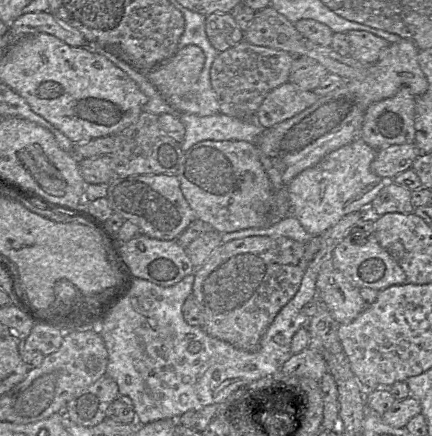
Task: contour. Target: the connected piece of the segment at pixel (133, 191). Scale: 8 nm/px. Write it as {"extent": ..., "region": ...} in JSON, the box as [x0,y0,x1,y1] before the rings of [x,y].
{"extent":[106,175,196,240],"region":[[[177,175],[114,177],[108,183],[106,198],[114,213],[136,224],[142,234],[159,240],[177,240],[189,224],[196,219],[195,212],[180,189]]]}

